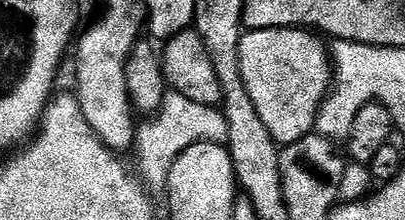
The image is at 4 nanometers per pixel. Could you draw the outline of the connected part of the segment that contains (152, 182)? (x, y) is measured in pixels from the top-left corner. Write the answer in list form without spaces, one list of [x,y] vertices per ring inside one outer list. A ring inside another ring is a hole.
[[[171,91],[161,105],[159,112],[150,120],[148,127],[140,126],[135,133],[133,156],[139,162],[139,171],[151,187],[166,188],[167,178],[181,153],[198,143],[226,144],[229,137],[229,125],[219,107],[197,105],[189,97]]]

